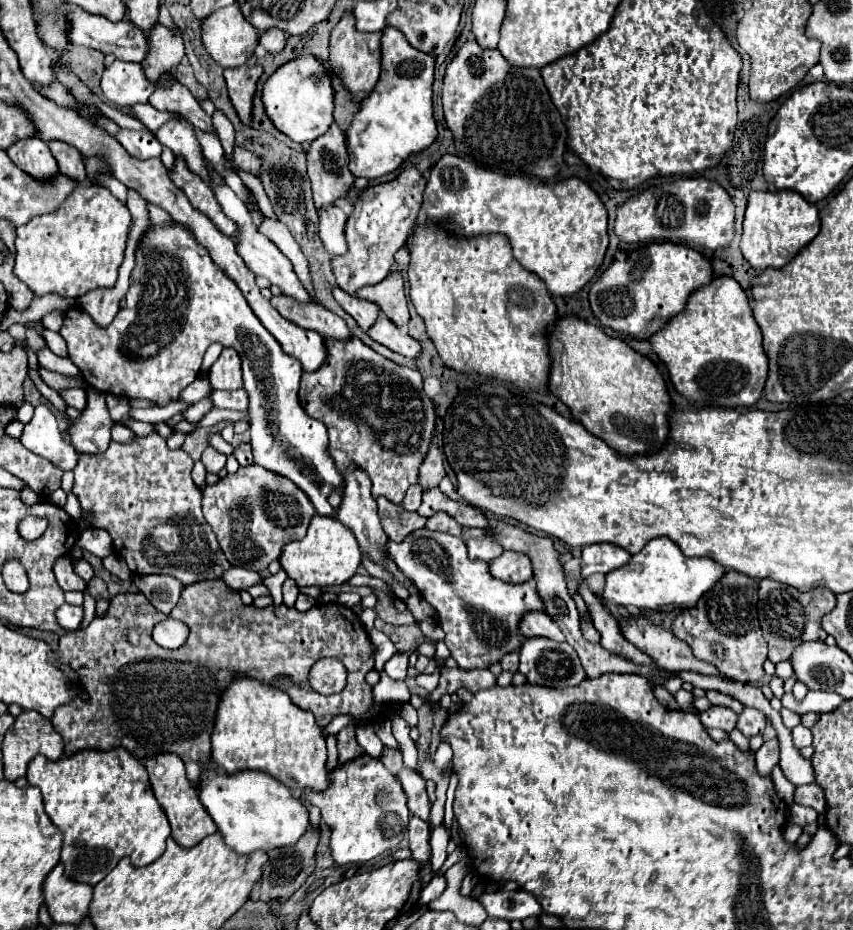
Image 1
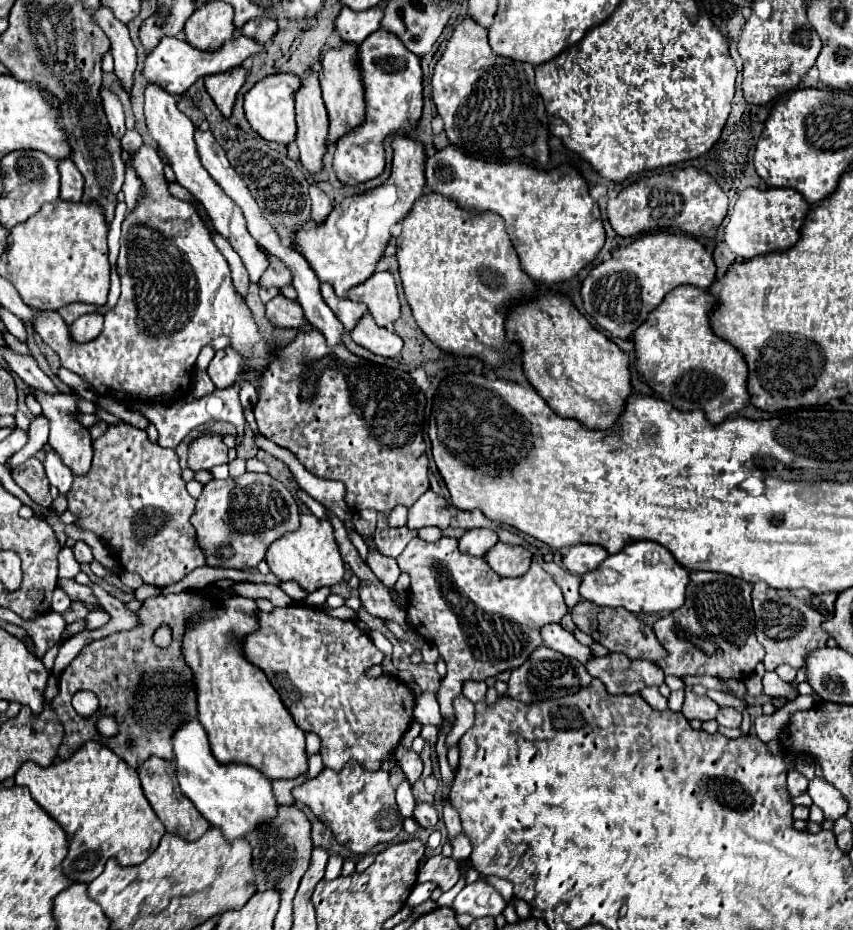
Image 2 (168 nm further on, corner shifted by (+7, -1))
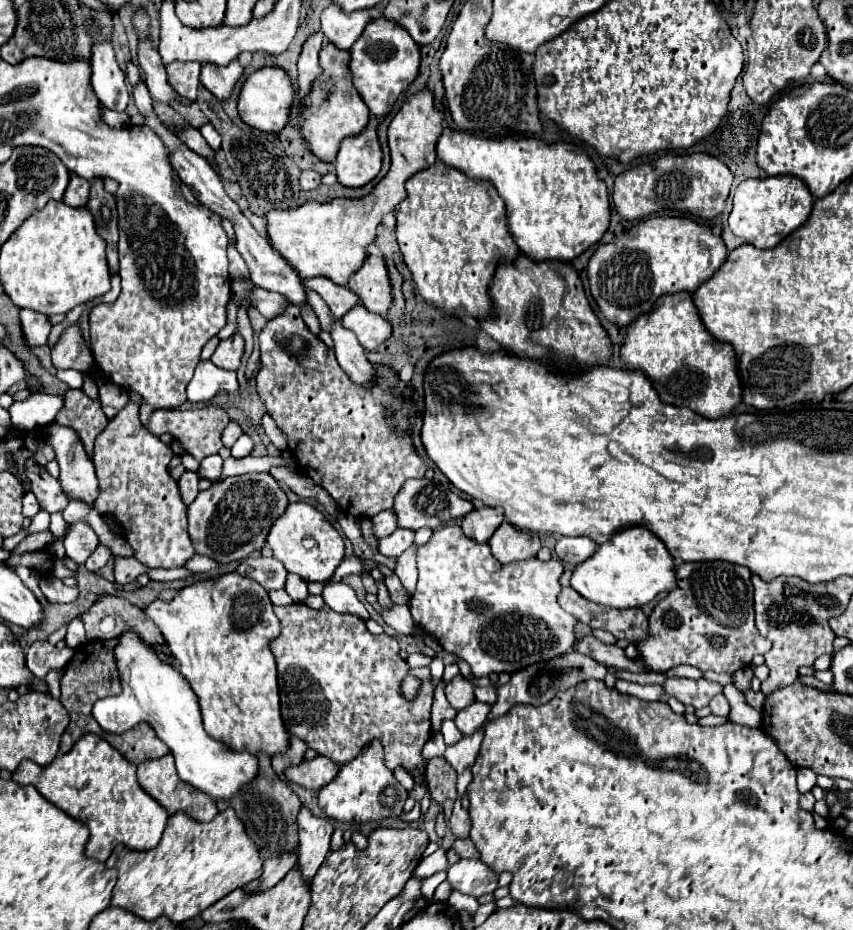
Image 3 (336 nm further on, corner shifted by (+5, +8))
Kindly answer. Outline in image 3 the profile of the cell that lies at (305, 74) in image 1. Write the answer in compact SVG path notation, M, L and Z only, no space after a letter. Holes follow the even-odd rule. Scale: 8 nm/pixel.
M262 67L244 81L240 97L238 97L238 113L244 123L248 123L260 131L278 133L290 121L292 99L294 99L294 87L292 87L288 71L282 67Z

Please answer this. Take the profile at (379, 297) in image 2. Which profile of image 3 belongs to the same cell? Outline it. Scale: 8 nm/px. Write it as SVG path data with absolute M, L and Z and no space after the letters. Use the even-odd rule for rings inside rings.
M368 255L364 265L350 277L348 287L360 297L362 305L378 315L386 315L392 307L392 283L384 257Z

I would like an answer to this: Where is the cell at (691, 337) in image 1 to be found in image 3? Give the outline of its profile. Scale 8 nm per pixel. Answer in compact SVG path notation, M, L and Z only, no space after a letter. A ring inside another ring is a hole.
M688 291L662 295L646 315L630 323L620 357L628 367L642 371L652 381L664 403L690 407L706 419L720 419L742 401L736 353L728 343L708 333Z

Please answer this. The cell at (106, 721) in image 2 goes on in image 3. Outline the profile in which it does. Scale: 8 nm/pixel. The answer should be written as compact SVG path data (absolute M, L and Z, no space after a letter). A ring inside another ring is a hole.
M124 631L120 637L114 655L118 661L122 693L94 703L92 715L98 725L106 733L118 735L140 721L150 723L156 735L170 747L182 781L206 793L212 801L230 801L242 787L246 787L246 783L252 783L258 777L258 759L250 753L230 751L224 743L212 739L204 731L198 699L186 679L172 665L162 663L136 633Z

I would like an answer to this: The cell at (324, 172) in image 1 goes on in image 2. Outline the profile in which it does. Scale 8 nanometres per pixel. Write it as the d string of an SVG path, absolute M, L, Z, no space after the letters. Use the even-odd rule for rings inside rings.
M310 70L306 78L302 78L302 84L294 96L298 122L296 144L300 148L300 160L310 172L320 172L322 158L326 154L328 112L322 102L318 74L314 70Z

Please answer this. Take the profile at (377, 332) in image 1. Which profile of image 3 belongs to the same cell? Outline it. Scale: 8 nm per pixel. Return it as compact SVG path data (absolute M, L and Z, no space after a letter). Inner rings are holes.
M360 303L354 305L342 317L342 325L346 329L354 331L354 335L358 337L360 345L366 351L374 351L378 345L382 345L392 335L392 325L384 317L366 311Z

